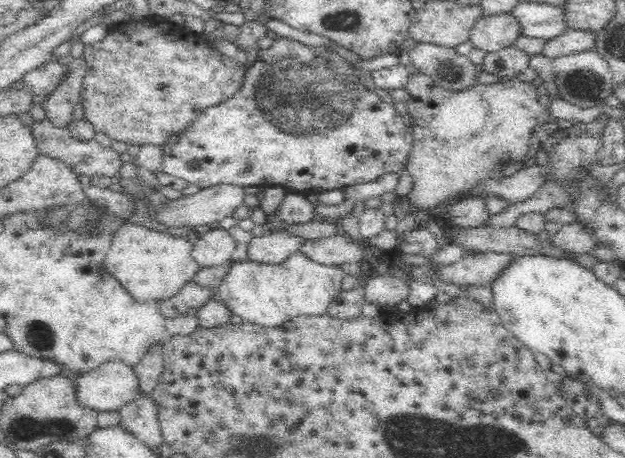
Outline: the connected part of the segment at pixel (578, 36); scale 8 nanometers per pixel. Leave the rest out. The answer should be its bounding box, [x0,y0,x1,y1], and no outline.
[542,28,596,60]

